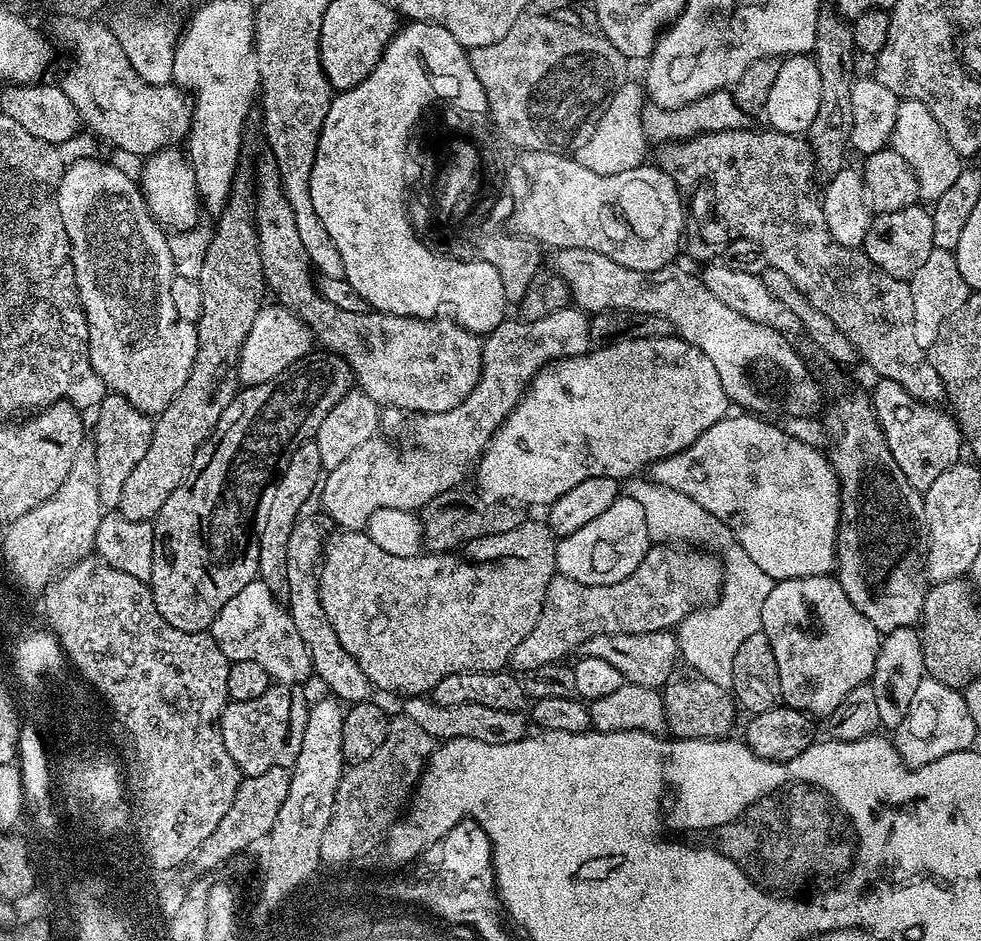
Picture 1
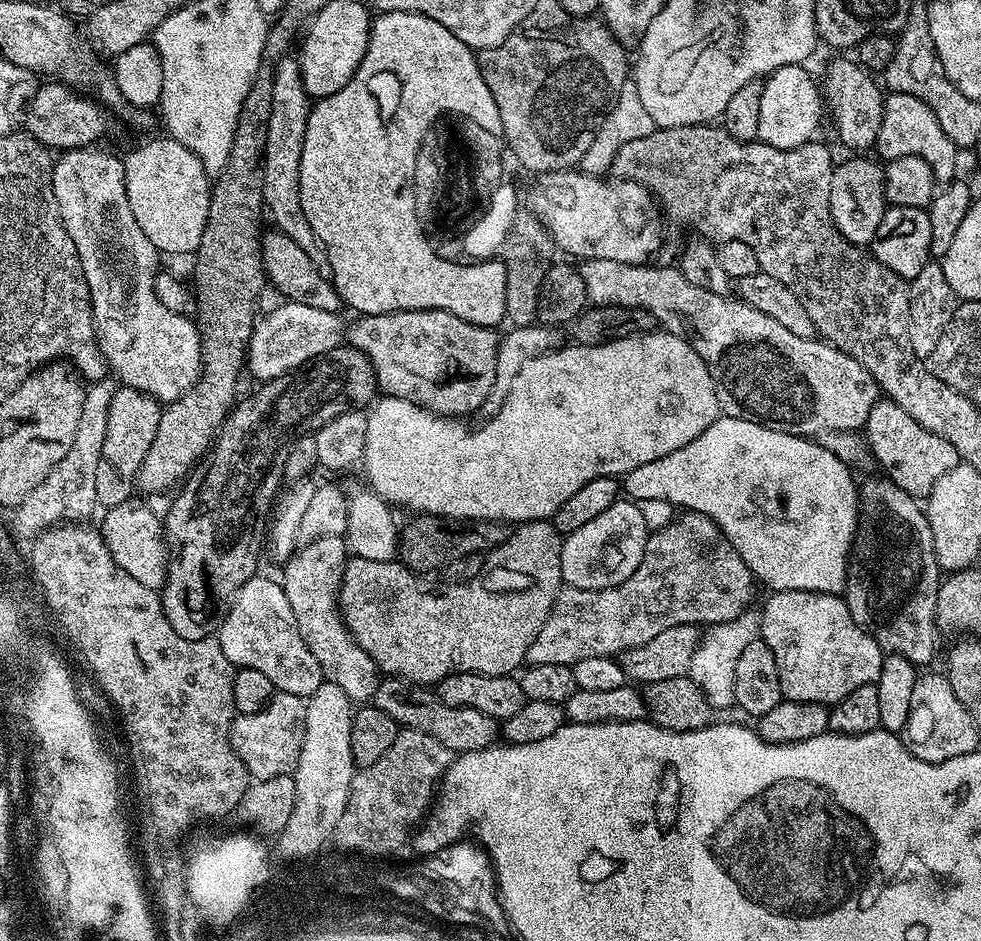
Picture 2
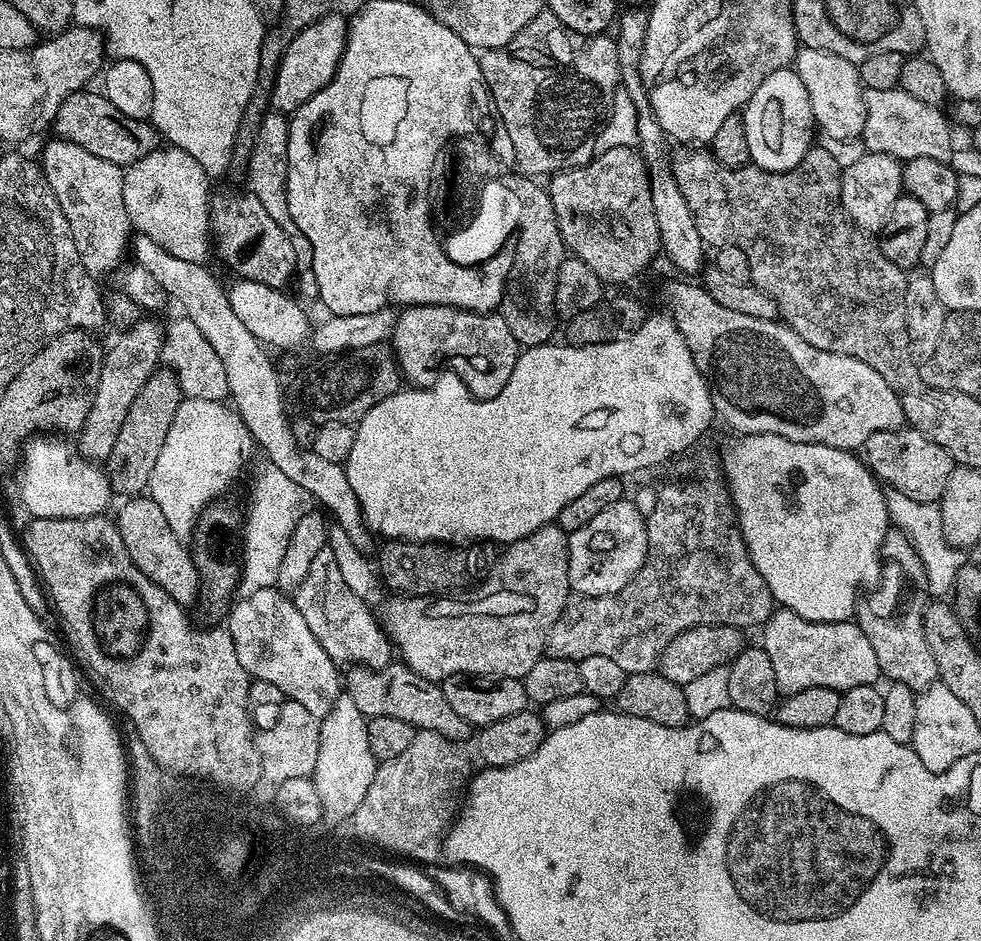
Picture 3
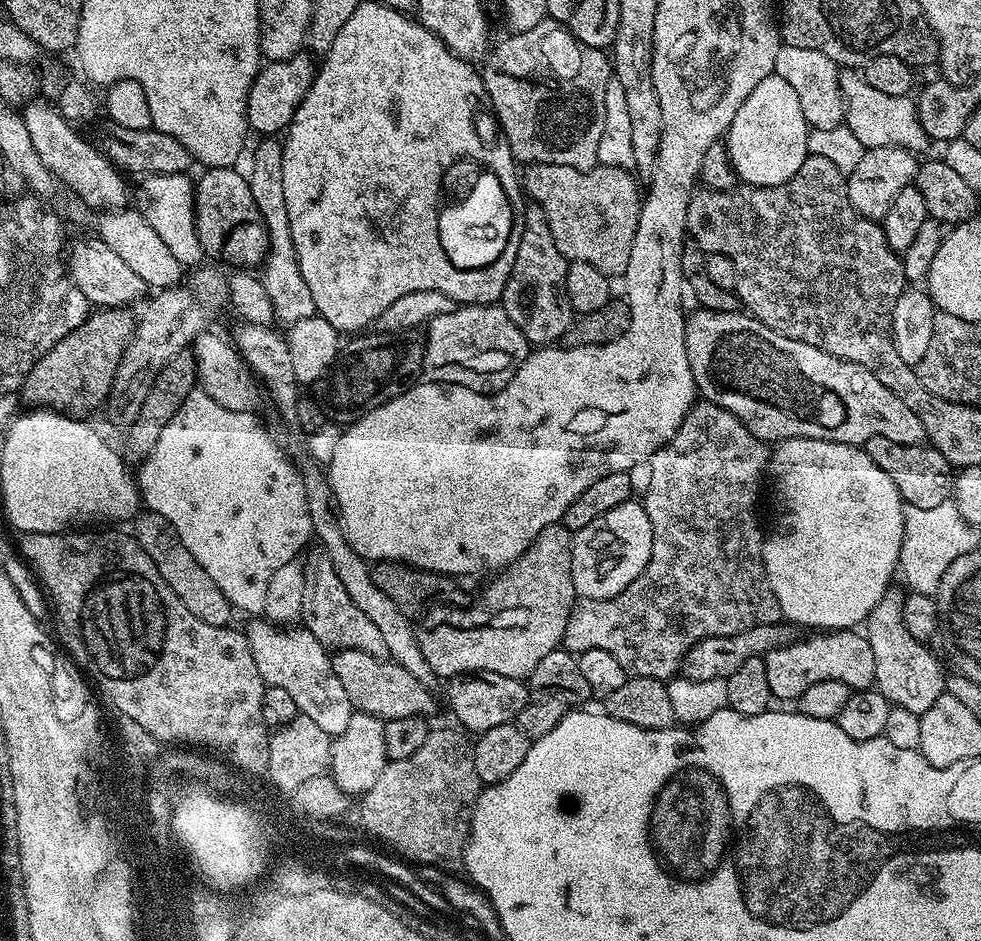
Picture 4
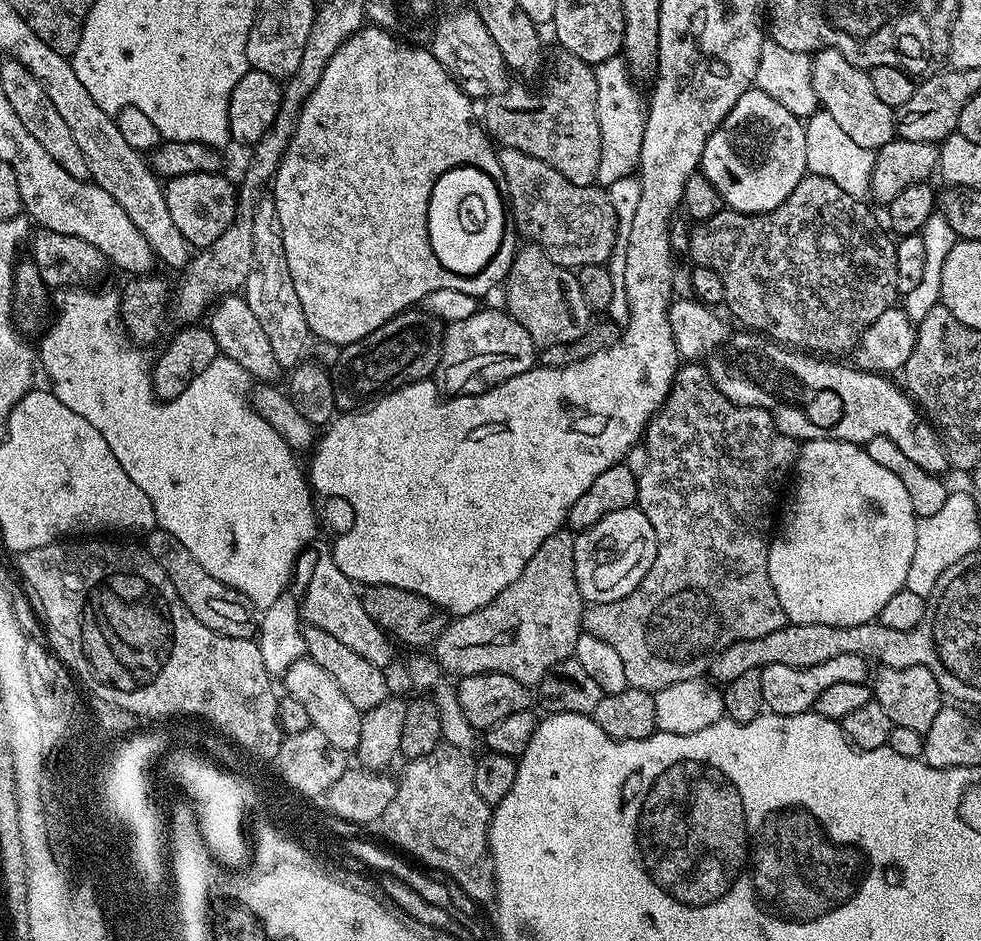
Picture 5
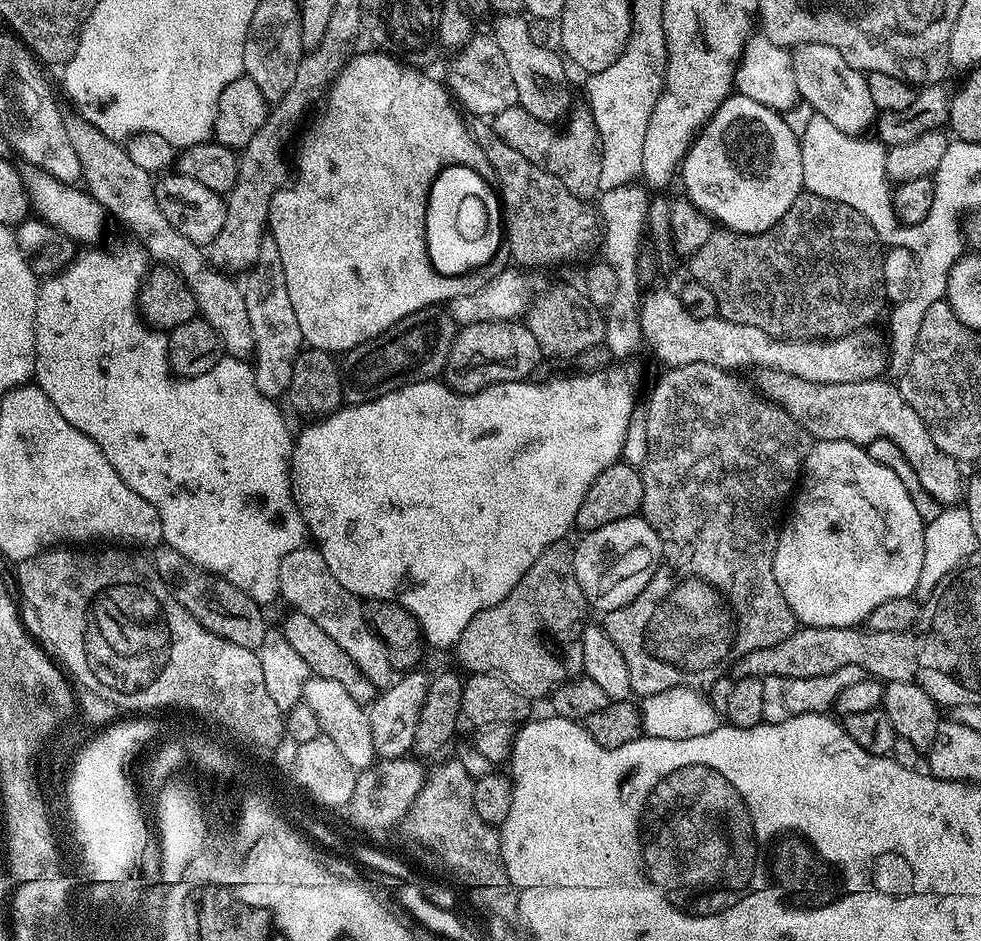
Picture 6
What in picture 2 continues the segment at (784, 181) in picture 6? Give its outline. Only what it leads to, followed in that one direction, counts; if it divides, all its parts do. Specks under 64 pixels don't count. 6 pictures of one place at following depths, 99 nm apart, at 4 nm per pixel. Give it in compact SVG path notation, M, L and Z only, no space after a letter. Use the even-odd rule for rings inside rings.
M804 64L782 66L764 80L762 111L758 113L758 139L778 150L790 150L809 143L820 124L822 92L816 89Z

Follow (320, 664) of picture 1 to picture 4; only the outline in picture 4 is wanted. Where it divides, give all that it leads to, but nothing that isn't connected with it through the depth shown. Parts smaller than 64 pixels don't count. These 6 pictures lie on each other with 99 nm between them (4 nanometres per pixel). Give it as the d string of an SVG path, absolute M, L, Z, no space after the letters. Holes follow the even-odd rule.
M322 562L317 566L316 573L311 573L310 583L304 594L302 624L310 634L314 634L314 638L318 638L318 642L324 645L325 649L349 648L362 650L377 658L388 656L386 643L382 640L377 627L354 604L353 599L342 586L341 579L335 574L334 566L329 562Z

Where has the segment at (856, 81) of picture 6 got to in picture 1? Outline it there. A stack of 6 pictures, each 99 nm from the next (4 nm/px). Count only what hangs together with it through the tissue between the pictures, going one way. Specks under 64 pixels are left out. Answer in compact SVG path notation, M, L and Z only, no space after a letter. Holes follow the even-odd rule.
M900 100L898 112L894 118L890 146L895 152L902 154L910 170L914 170L921 201L934 202L942 198L942 194L946 194L948 187L958 179L958 174L962 171L961 156L954 150L954 146L950 146L934 114L930 114L930 110L917 100Z

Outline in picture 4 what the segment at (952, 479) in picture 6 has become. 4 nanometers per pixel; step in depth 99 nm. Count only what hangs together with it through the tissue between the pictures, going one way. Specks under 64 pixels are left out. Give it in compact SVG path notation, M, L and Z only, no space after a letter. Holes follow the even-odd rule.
M697 307L695 311L687 313L684 322L684 337L686 338L686 358L690 358L690 370L694 374L697 393L707 403L722 406L722 410L730 410L730 414L734 414L739 420L743 420L748 429L758 439L765 442L779 442L793 440L794 438L810 438L811 440L825 440L835 444L862 446L870 438L881 436L882 438L890 438L890 442L902 442L903 444L925 443L924 427L922 422L918 422L918 414L914 414L914 410L910 410L910 406L906 406L906 402L902 402L902 398L898 398L898 394L886 390L886 386L882 386L882 382L878 382L878 378L874 378L874 374L870 374L870 370L866 370L849 360L826 354L806 342L798 342L794 338L783 336L778 330L770 330L770 326L766 326L761 320L757 320L755 316L747 311L715 312L709 308L701 307Z

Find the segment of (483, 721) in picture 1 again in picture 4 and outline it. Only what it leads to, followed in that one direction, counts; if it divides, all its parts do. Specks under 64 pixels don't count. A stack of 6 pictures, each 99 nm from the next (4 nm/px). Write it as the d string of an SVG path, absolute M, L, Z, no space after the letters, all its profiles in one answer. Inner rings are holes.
M349 648L333 651L331 657L334 674L338 674L338 682L342 682L342 690L346 690L346 698L350 698L355 711L365 712L385 721L415 716L428 718L436 708L436 700L432 697L433 689L423 685L413 674L391 659L377 658L362 650Z

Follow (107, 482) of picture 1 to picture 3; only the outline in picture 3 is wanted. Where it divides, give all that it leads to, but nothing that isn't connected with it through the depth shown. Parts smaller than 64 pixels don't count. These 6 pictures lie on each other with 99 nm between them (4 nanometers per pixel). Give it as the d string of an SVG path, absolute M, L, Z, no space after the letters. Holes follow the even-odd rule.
M171 370L153 372L146 386L142 386L142 390L134 398L126 414L126 422L122 422L118 442L114 442L114 450L110 450L106 461L108 481L112 483L113 493L117 497L139 496L147 489L150 470L154 470L154 462L158 462L158 454L166 442L166 434L174 422L174 414L181 399L180 384L176 380L176 373Z

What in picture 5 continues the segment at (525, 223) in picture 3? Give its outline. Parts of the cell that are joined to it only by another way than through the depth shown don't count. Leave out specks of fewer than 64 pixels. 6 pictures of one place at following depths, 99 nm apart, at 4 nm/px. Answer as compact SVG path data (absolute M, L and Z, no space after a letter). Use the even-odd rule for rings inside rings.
M524 242L517 247L516 257L502 285L503 292L503 307L516 319L518 326L530 334L537 349L568 342L568 338L583 334L590 323L590 309L586 298L582 298L582 286L578 286L576 272L554 262L538 244ZM568 304L570 318L566 316Z

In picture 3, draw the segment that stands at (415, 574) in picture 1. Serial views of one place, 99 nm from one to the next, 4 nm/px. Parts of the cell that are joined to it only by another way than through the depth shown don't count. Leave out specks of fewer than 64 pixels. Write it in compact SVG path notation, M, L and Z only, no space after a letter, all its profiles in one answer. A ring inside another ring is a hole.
M556 523L544 524L534 534L526 538L516 540L507 545L497 555L496 563L487 569L488 571L488 593L481 600L444 600L448 598L429 598L427 596L410 596L407 594L389 595L389 600L384 604L384 616L382 615L382 627L385 636L388 637L393 649L398 653L399 659L407 664L414 674L433 682L442 682L451 676L505 676L515 680L523 680L526 674L530 674L530 669L534 667L534 662L538 662L540 657L545 655L548 635L558 622L562 610L568 605L570 599L570 589L568 586L568 538L566 533L559 528Z

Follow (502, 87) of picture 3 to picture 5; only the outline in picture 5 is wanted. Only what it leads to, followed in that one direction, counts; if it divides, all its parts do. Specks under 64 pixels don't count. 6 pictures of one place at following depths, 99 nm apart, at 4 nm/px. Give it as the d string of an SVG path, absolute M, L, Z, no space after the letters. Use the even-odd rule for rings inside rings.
M564 54L561 57L556 64L556 76L550 77L545 82L541 92L527 92L524 88L512 86L501 96L487 97L483 101L482 124L497 145L522 150L522 154L530 154L530 158L538 158L546 162L546 166L554 166L554 170L558 170L558 174L574 182L574 186L593 186L596 184L598 162L602 158L602 134L598 130L596 109L598 102L596 69L593 65L582 62L577 56Z

